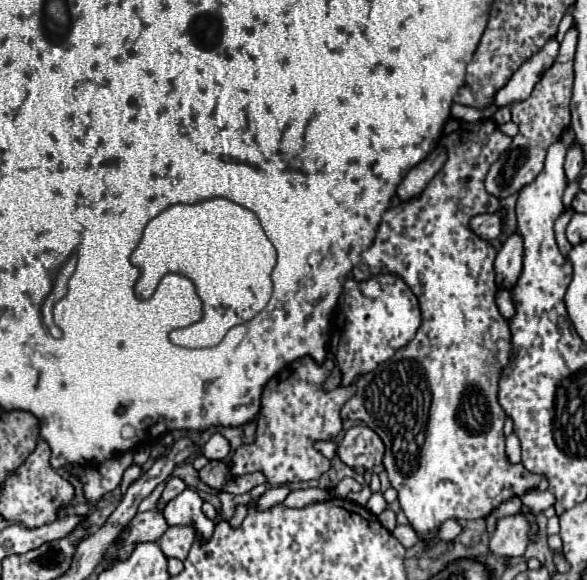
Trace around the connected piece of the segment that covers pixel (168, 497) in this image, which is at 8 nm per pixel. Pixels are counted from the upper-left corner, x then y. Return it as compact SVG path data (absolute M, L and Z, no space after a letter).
M170 477L170 479L166 481L166 487L164 487L164 491L162 491L158 503L156 503L156 505L158 505L158 511L162 511L162 509L168 505L168 501L172 501L172 499L174 499L176 495L180 495L184 489L186 489L186 485L184 485L182 479Z

